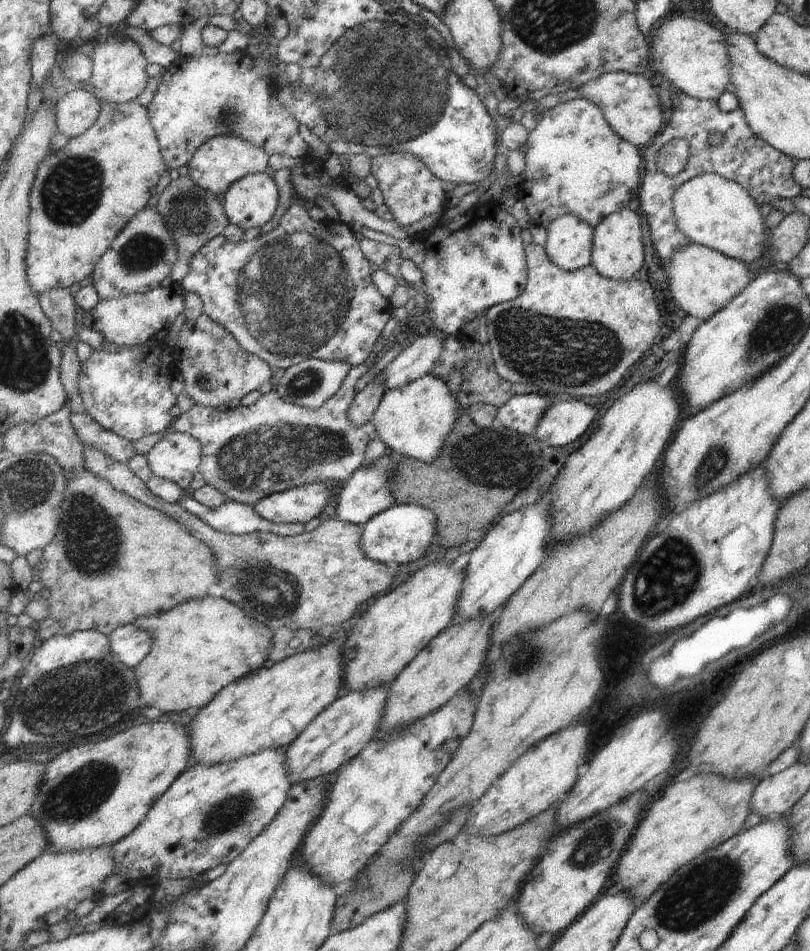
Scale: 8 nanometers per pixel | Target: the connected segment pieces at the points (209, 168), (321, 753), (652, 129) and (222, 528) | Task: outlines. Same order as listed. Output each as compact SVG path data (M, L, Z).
M232 133L215 136L199 147L194 157L189 162L188 175L195 184L203 190L211 192L220 198L233 186L235 182L245 178L248 174L257 174L269 170L269 156L265 148L259 148L253 142L247 142Z
M393 682L361 690L361 692L344 693L328 706L323 713L300 734L287 748L287 772L291 776L292 786L333 774L335 770L363 752L363 749L375 738L381 722L383 710L387 708L387 698Z
M614 72L605 74L597 80L587 82L585 86L581 86L581 91L585 99L589 99L601 108L607 122L610 122L617 134L622 135L627 142L631 142L635 146L646 146L653 140L653 136L657 136L657 132L661 132L663 126L663 112L659 106L659 98L655 94L653 84L647 80L649 75L638 75L628 72Z
M184 496L178 503L183 508L187 508L191 514L205 520L211 528L215 528L215 530L226 535L267 533L270 530L271 522L267 518L259 516L255 512L255 508L247 503L227 501L217 508L211 508L189 496Z

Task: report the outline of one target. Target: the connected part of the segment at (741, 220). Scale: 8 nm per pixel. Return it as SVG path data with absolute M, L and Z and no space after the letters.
M705 173L688 180L674 196L675 220L679 230L693 243L708 246L728 257L750 264L759 258L765 242L763 220L750 195L739 183L722 176Z

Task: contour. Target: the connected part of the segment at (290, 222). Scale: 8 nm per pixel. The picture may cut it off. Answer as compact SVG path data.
M298 201L291 206L283 216L279 228L275 228L269 234L260 234L257 238L252 240L241 240L241 242L231 242L224 234L217 236L210 240L193 256L189 261L189 271L181 285L188 291L197 292L201 296L204 304L204 313L215 319L215 322L226 327L228 331L236 339L239 344L243 346L247 352L255 354L262 358L267 364L275 368L278 373L282 373L291 366L301 364L307 359L323 359L336 360L347 362L349 366L358 367L363 362L373 357L373 354L378 349L379 338L381 332L385 330L387 322L393 316L391 310L392 303L379 292L378 287L372 281L372 274L374 273L375 265L367 258L367 255L362 251L360 241L355 238L355 234L351 227L346 223L336 223L327 219L315 222L309 216L309 206L302 201Z

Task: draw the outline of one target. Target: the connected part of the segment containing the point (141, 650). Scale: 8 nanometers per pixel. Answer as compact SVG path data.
M135 624L119 626L108 638L111 652L129 668L139 666L153 648L153 636Z

